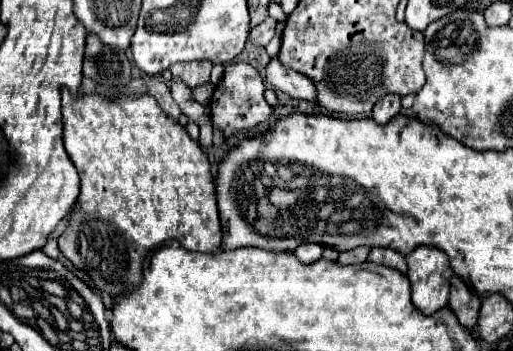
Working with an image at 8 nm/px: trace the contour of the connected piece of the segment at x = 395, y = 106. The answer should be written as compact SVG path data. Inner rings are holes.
M389 93L389 95L381 97L381 101L377 101L377 105L375 105L373 111L371 111L371 117L373 117L377 123L385 125L385 123L387 123L391 117L395 117L399 111L401 111L401 97L397 97L395 93Z

